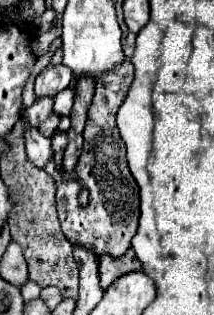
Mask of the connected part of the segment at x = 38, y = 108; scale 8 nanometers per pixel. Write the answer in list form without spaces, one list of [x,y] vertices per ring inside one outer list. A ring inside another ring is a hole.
[[[36,97],[30,107],[24,109],[24,119],[30,125],[40,125],[52,111],[54,107],[54,97]]]

